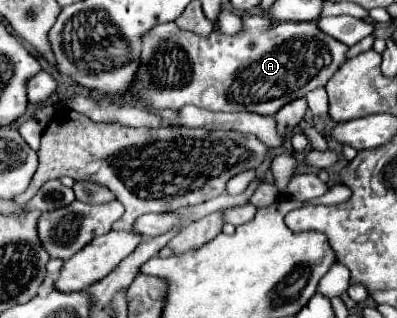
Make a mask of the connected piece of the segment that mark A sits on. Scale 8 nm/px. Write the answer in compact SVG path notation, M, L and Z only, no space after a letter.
M242 16L242 30L234 36L214 30L210 36L200 36L194 32L178 30L174 22L158 24L142 36L142 54L140 66L130 88L120 96L106 96L96 90L90 90L90 98L96 104L102 104L104 98L110 98L114 104L128 104L144 112L154 114L152 110L182 110L192 104L210 112L256 112L272 116L288 104L290 100L306 96L310 90L324 86L338 66L344 62L348 46L324 34L316 22L280 22L272 24L264 16Z

